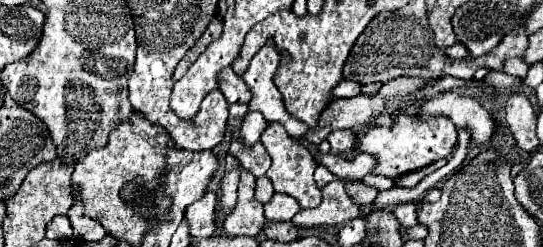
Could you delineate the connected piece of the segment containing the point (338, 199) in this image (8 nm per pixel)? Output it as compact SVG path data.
M332 181L324 187L322 203L316 209L302 209L292 219L294 225L340 225L360 215L360 205L348 195L344 181Z

